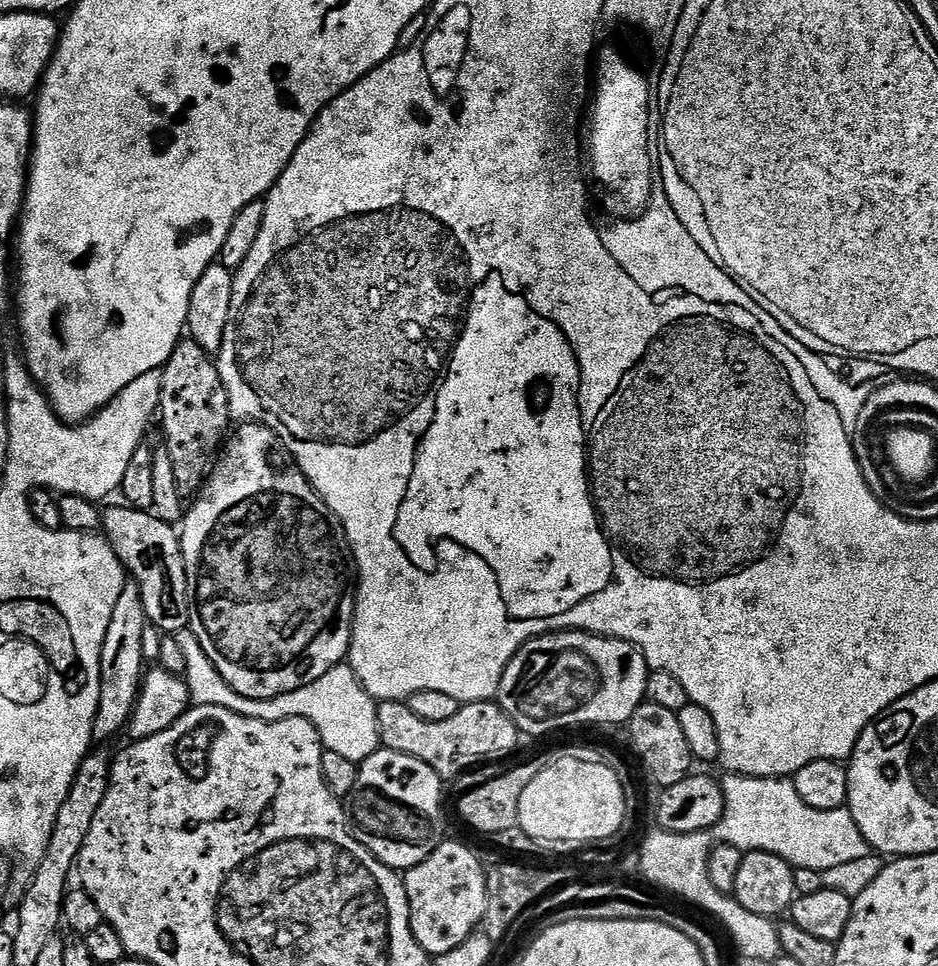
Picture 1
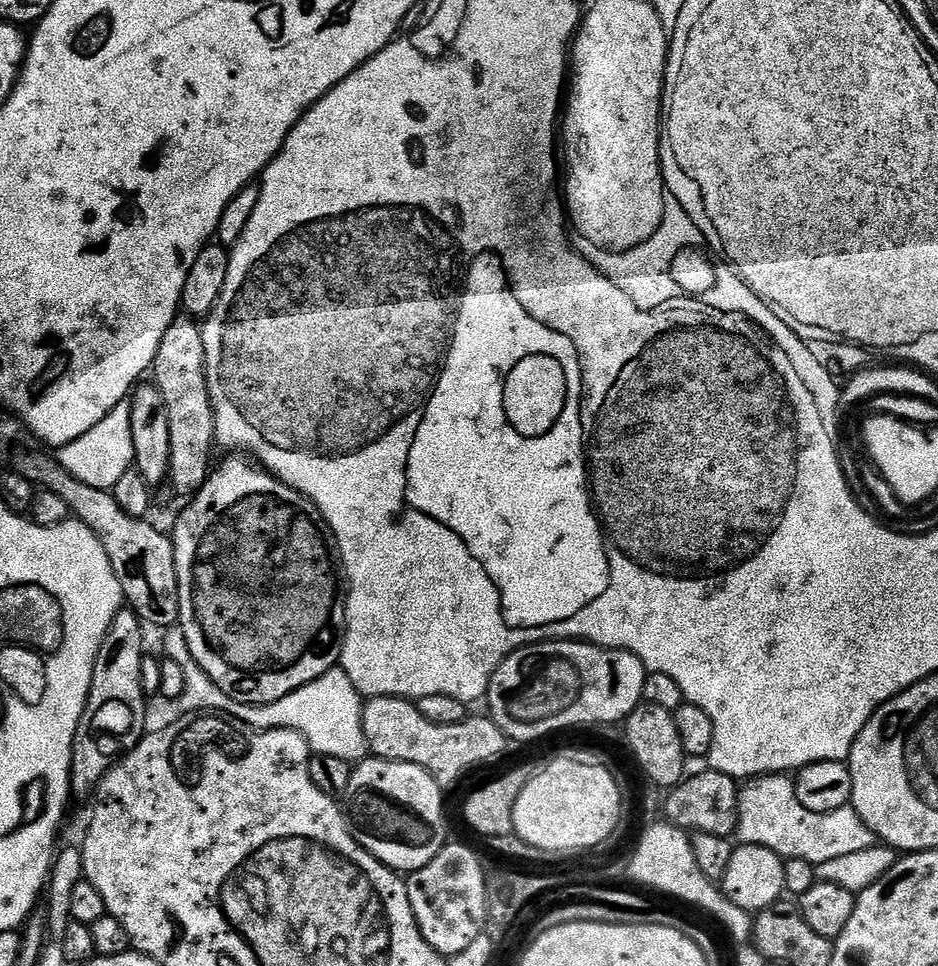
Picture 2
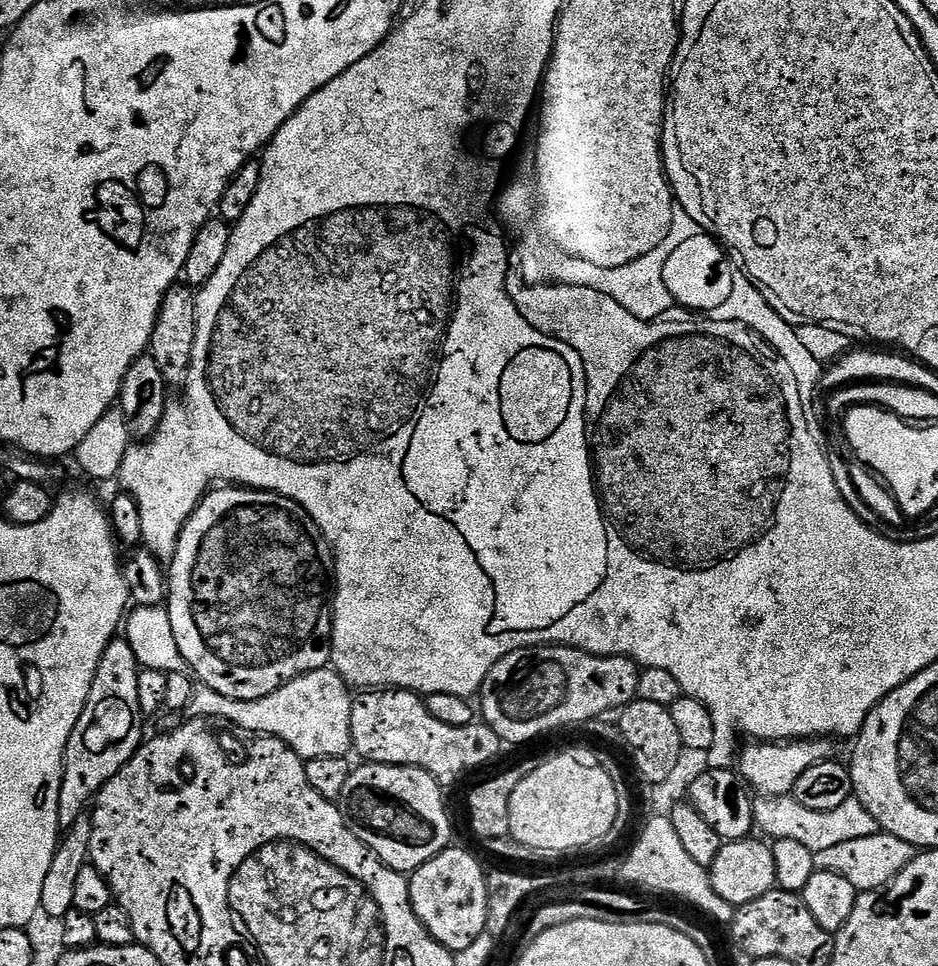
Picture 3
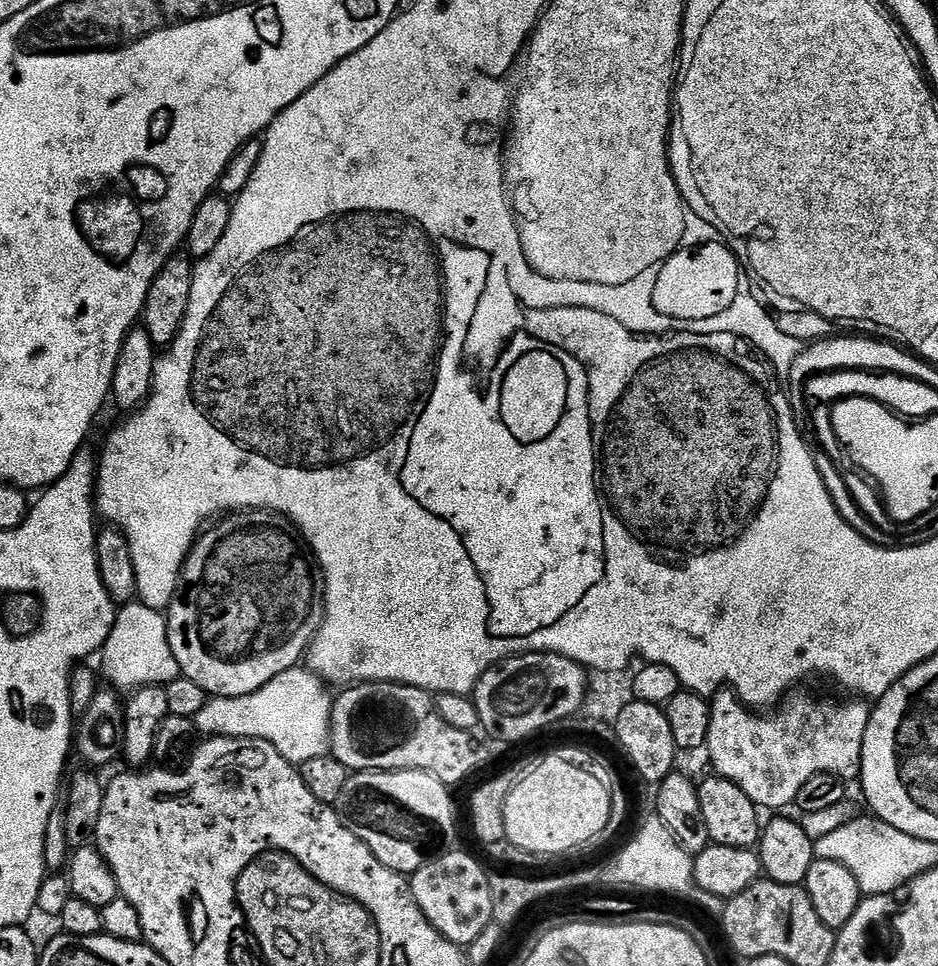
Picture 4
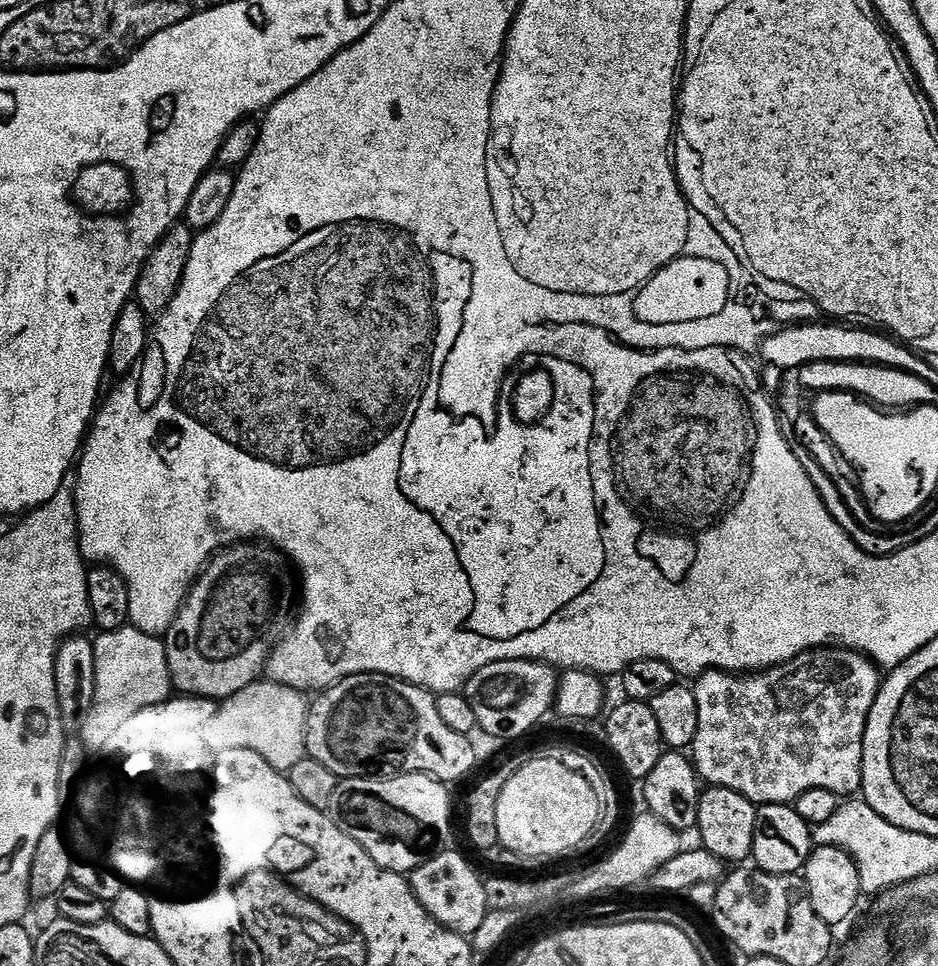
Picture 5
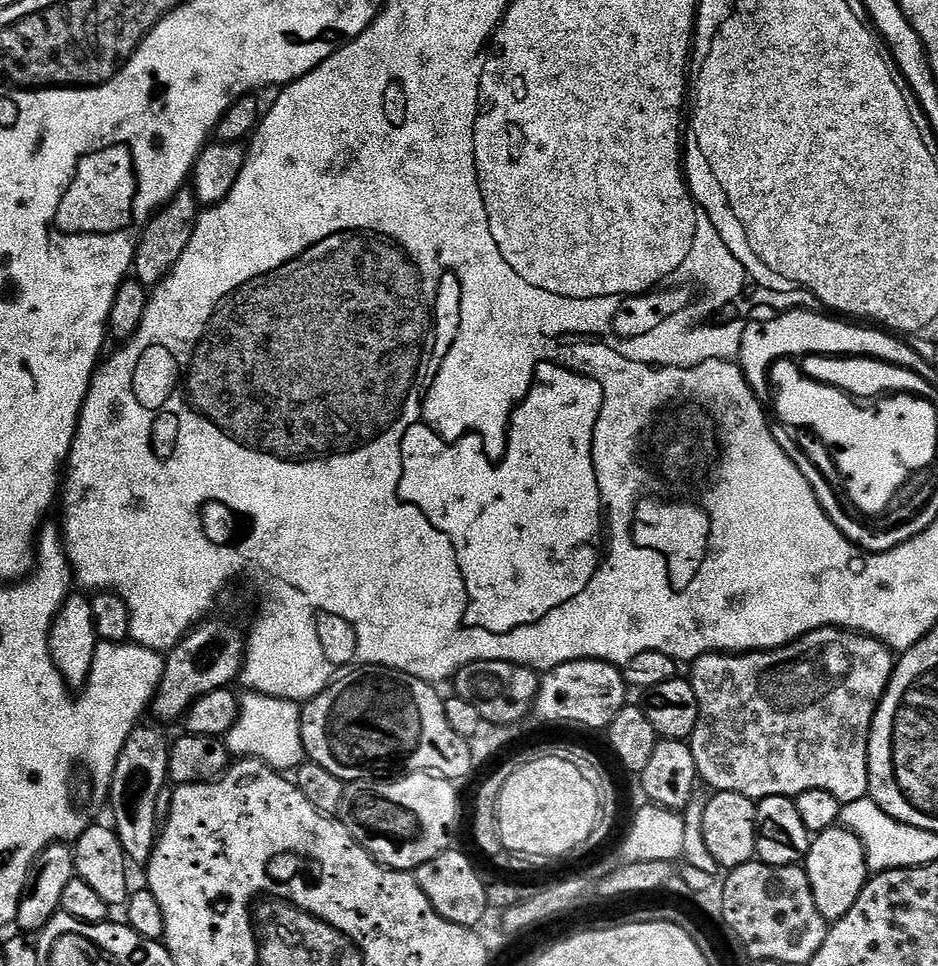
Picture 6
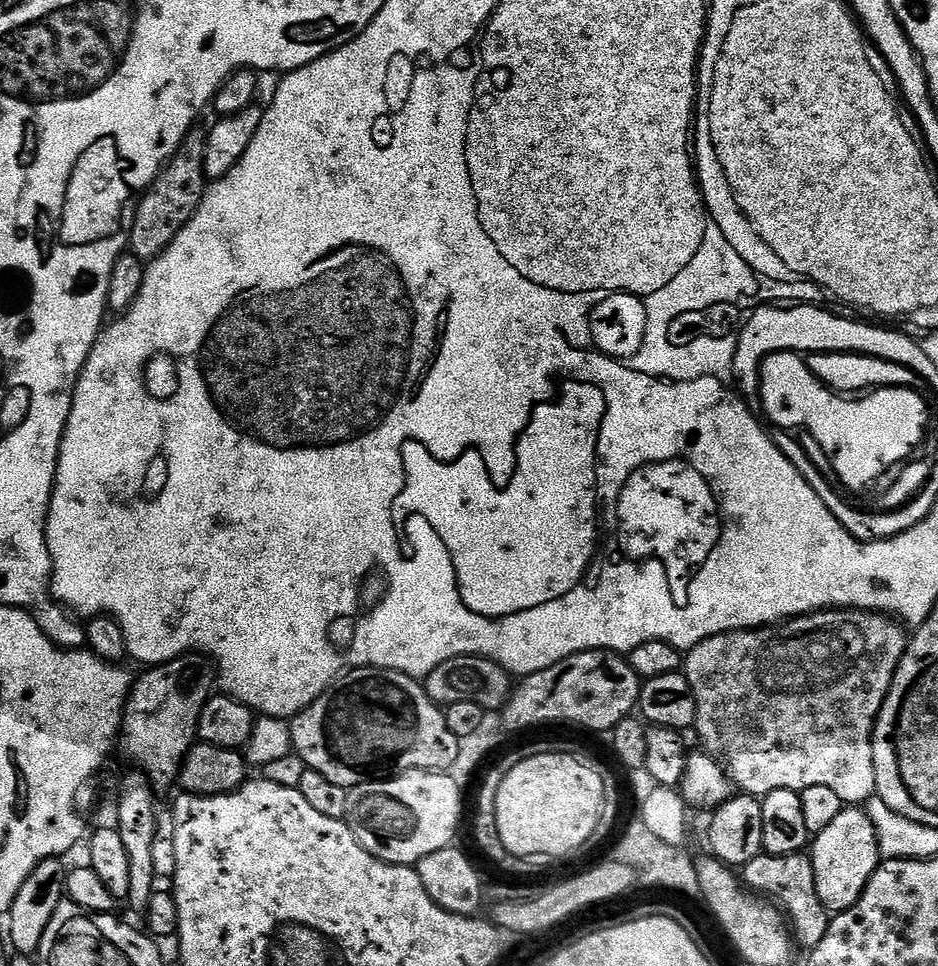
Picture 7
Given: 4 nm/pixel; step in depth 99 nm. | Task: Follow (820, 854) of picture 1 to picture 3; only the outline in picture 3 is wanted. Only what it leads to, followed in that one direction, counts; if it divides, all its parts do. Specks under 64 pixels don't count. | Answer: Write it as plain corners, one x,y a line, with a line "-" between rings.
791,795
766,796
757,799
754,804
754,824
757,829
772,835
773,841
793,840
802,842
812,853
818,850
830,850
830,846
839,846
842,842
854,842
854,838
866,838
881,831
879,822
855,798
842,802
838,810
819,812
806,810

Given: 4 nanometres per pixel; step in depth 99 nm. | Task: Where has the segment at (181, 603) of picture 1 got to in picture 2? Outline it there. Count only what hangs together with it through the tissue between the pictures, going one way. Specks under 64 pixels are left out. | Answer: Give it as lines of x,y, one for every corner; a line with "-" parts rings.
22,450
13,458
12,464
13,471
35,487
65,499
71,515
98,537
122,586
125,601
145,625
169,628
179,623
176,555
167,533
161,534
147,519
128,516
111,491
79,482
53,455
50,457
42,452

